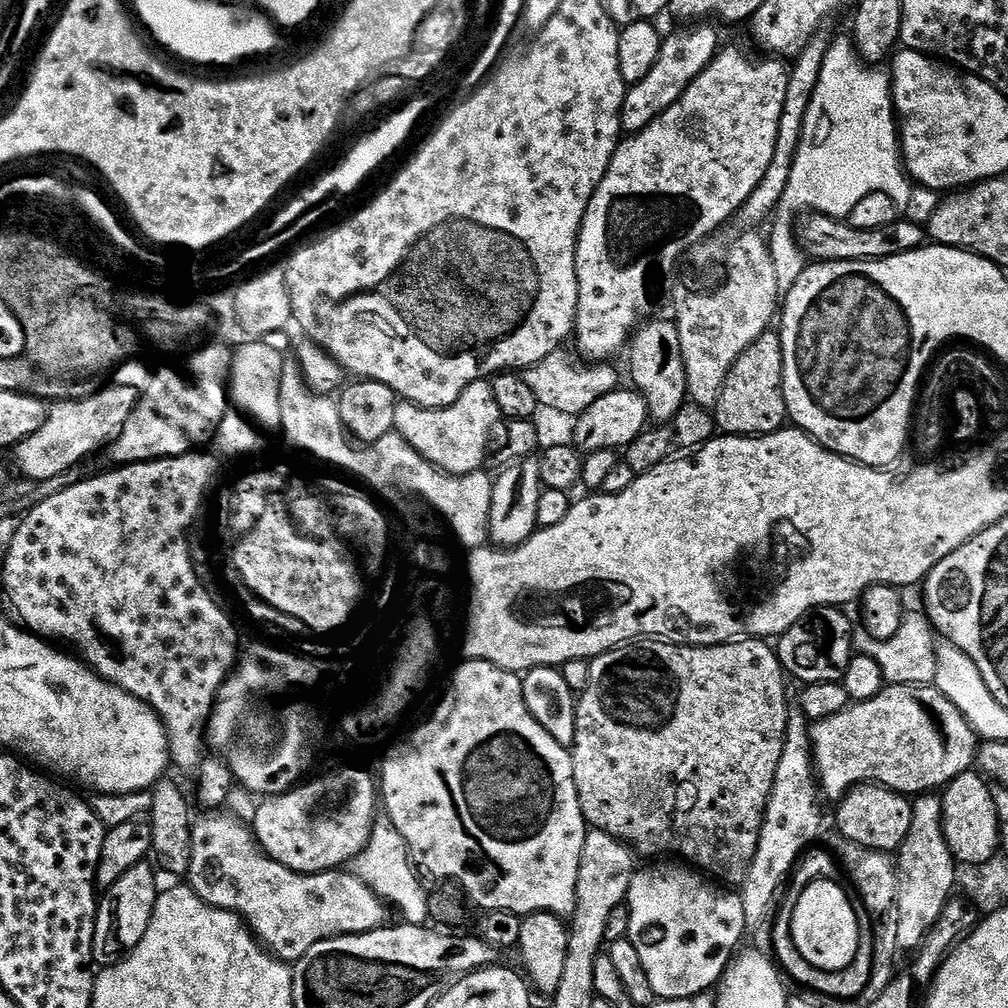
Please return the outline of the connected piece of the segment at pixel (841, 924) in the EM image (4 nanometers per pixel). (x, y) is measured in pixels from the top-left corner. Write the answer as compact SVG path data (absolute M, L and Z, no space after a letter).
M813 880L803 893L795 897L796 905L790 908L794 946L798 948L802 958L806 958L810 966L817 967L820 971L830 971L835 974L854 962L854 956L858 954L859 942L859 924L855 916L856 904L853 897L851 895L848 897L839 886L840 884L835 880Z

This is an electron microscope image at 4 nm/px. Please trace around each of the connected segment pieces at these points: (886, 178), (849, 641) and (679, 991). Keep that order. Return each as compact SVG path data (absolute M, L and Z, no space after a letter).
M851 39L836 40L828 44L828 53L825 54L825 60L821 64L821 73L818 74L818 82L814 88L812 97L810 98L808 113L805 115L804 129L801 132L800 145L797 148L796 156L793 158L793 168L790 170L789 184L786 186L784 197L781 198L779 207L774 213L774 221L776 225L772 228L772 236L770 235L770 247L772 250L772 261L774 262L774 274L778 274L778 282L781 286L791 286L798 282L802 271L802 263L800 264L800 256L802 257L802 245L798 239L797 233L794 231L794 222L792 226L792 215L795 212L803 213L807 210L812 214L822 216L835 216L837 218L846 218L854 210L854 206L858 206L858 202L862 202L862 198L866 198L866 194L874 194L875 192L885 192L890 199L896 203L897 209L904 210L904 207L912 200L913 181L910 179L902 159L902 149L900 147L900 137L898 135L898 117L894 111L892 102L892 85L890 76L887 71L881 70L876 66L869 66L860 53L856 51L855 43Z
M836 606L814 608L779 636L775 645L776 656L791 679L793 676L801 680L804 686L818 682L839 684L843 681L848 664L854 657L854 626L840 612L843 611Z
M656 862L653 863L656 864L653 868L641 867L634 872L626 899L626 909L628 908L626 936L641 959L651 995L661 1000L681 1000L715 989L719 985L724 971L734 959L734 953L741 947L740 939L743 938L744 932L746 933L748 923L742 898L735 891L725 890L709 882L699 871L691 867L675 868L672 864L664 863L668 862Z

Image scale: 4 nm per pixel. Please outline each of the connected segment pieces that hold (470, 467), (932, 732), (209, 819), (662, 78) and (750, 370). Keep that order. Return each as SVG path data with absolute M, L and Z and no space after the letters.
M476 380L456 402L444 408L423 408L402 404L395 414L394 430L431 464L455 476L477 472L483 466L490 444L490 434L502 417L489 381Z
M888 684L876 697L849 703L848 707L843 708L838 714L834 714L825 720L815 721L811 725L810 735L812 738L814 772L818 777L819 787L822 789L823 795L825 792L833 802L843 800L846 793L856 787L857 784L881 784L883 788L888 788L892 792L899 792L909 798L915 797L917 794L931 793L933 790L943 789L954 778L958 778L962 773L969 771L977 763L978 737L975 730L968 725L966 718L958 710L958 706L954 706L954 702L950 702L950 698L942 695L939 688L926 684Z
M204 814L200 821L197 819L191 825L193 856L186 875L187 883L194 889L196 896L207 904L236 913L276 959L295 962L301 960L310 946L318 946L318 942L323 940L335 936L357 936L385 927L385 901L366 882L360 880L359 876L348 870L318 874L302 874L290 870L265 854L253 829L245 821L244 825L232 816L220 815L222 814Z
M704 22L699 26L688 26L685 32L676 32L660 45L658 60L654 68L637 84L631 85L624 93L624 105L620 111L620 126L625 133L641 132L650 122L654 122L680 95L688 89L690 82L698 78L698 74L714 59L722 41L716 37L711 23Z
M776 330L764 332L734 362L730 374L726 378L724 388L716 400L714 409L715 427L725 436L768 436L771 432L779 432L789 419L786 398L784 397L784 347L780 341L780 333Z

